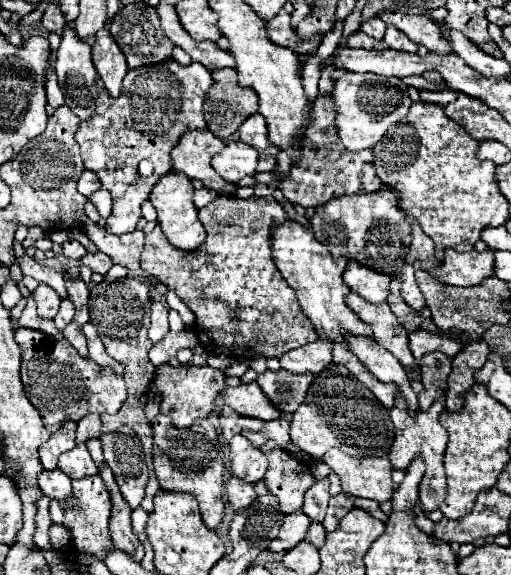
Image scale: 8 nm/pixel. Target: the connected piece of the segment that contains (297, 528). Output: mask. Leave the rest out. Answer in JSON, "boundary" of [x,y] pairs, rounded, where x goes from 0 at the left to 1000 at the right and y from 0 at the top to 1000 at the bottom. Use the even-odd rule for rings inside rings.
{"boundary":[[[579,889],[571,896],[560,896],[548,927],[528,944],[528,958],[564,958],[579,944],[587,944],[599,934],[599,923],[607,917],[607,899],[599,899],[591,889]]]}

